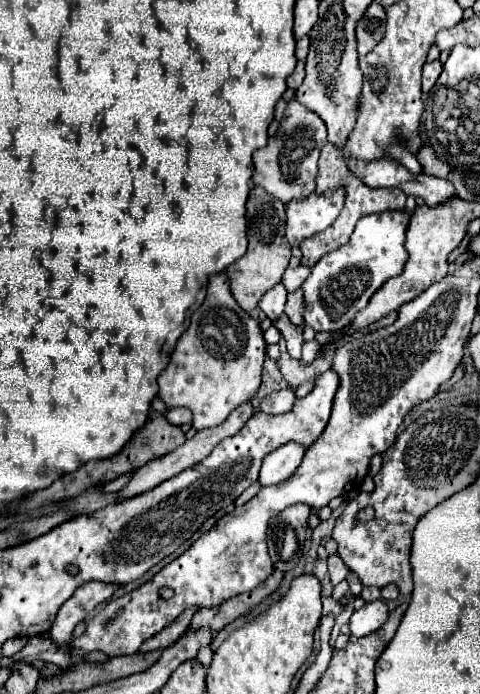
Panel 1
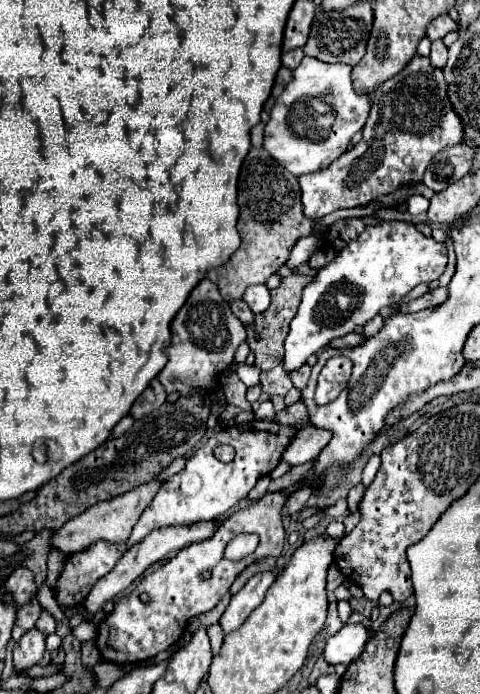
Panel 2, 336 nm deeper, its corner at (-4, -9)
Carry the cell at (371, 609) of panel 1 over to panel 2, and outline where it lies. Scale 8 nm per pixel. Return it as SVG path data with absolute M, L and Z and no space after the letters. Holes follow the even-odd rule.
M343 625L325 645L323 657L327 663L337 665L349 665L353 659L357 659L367 641L367 627L365 625Z

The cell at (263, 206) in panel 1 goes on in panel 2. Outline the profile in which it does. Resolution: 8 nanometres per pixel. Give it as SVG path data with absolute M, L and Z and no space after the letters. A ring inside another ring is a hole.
M251 147L243 161L237 189L237 201L241 207L237 225L241 235L241 247L231 255L225 265L207 271L207 279L211 279L219 287L225 301L237 301L243 297L243 291L249 285L265 283L281 265L285 265L293 245L301 237L309 237L313 233L313 227L317 225L315 219L307 219L303 215L297 177L285 171L285 167L281 167L265 149Z

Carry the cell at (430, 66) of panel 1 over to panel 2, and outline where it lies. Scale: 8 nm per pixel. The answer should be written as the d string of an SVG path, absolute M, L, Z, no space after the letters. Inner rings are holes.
M437 39L437 41L431 43L431 55L429 57L431 57L431 63L435 67L439 67L439 69L445 67L445 63L447 63L447 47L443 45L441 39Z

